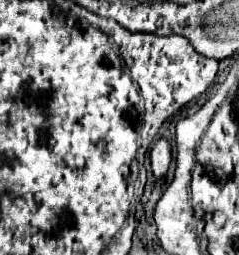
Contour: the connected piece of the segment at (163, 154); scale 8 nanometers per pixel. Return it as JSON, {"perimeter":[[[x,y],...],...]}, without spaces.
{"perimeter":[[[159,139],[153,145],[149,161],[151,161],[153,177],[155,179],[163,179],[165,173],[167,173],[167,169],[169,169],[169,165],[171,165],[171,147],[169,147],[169,143],[165,139]]]}

